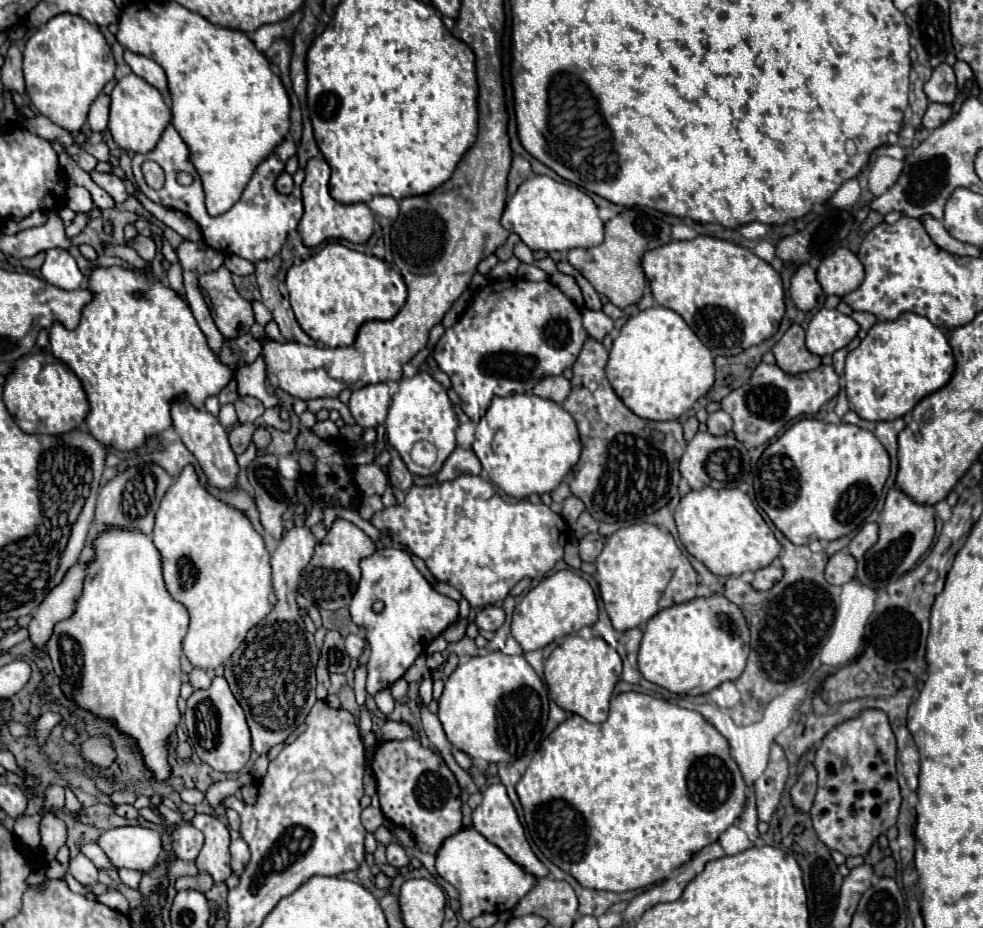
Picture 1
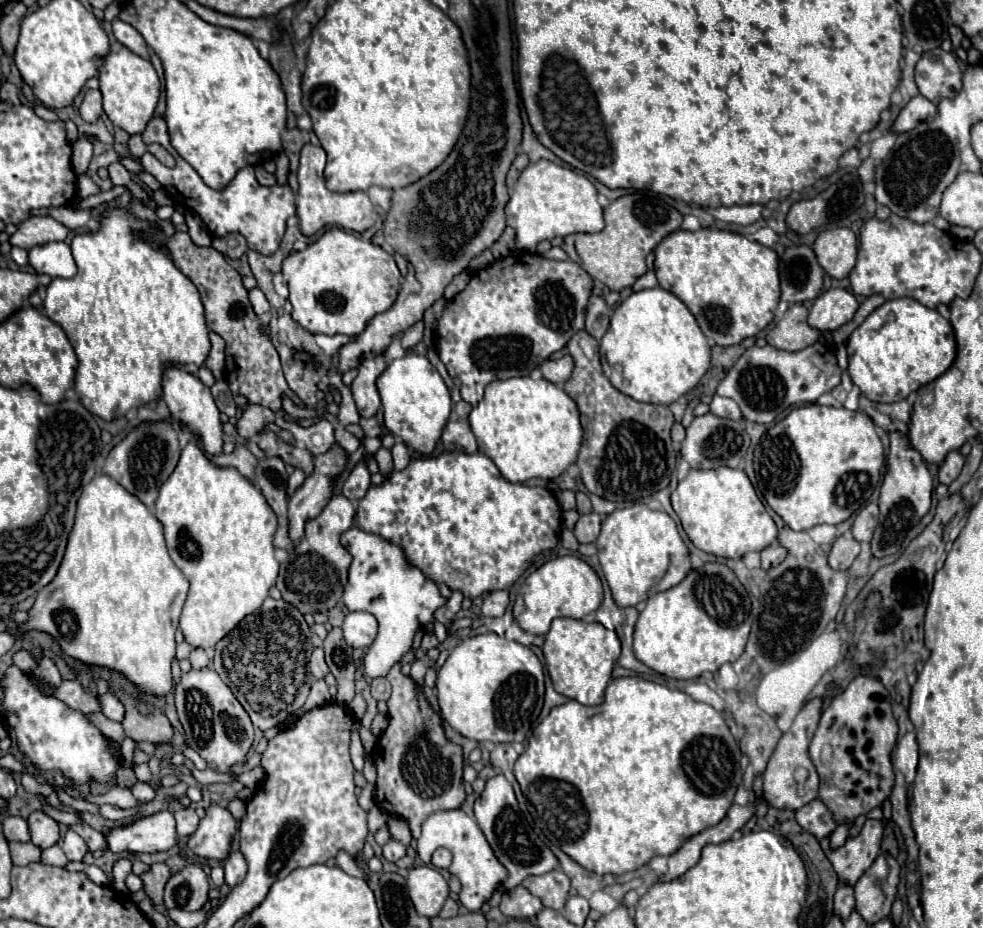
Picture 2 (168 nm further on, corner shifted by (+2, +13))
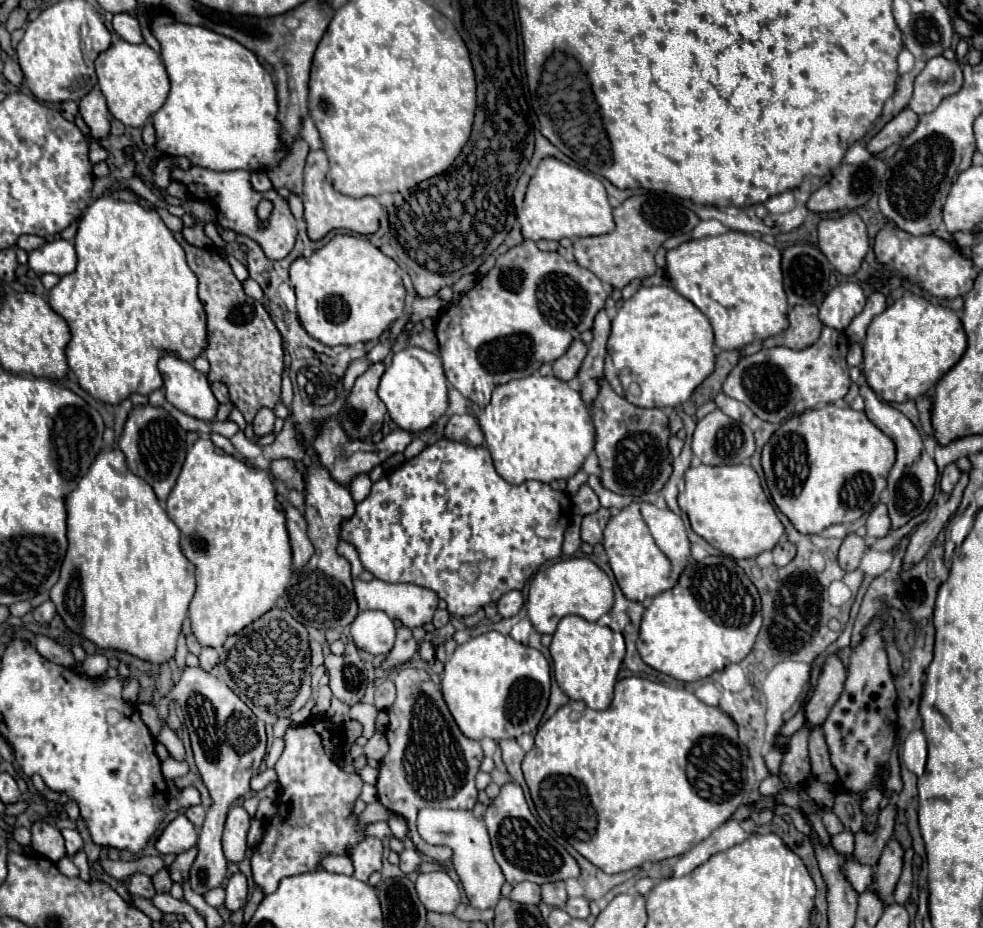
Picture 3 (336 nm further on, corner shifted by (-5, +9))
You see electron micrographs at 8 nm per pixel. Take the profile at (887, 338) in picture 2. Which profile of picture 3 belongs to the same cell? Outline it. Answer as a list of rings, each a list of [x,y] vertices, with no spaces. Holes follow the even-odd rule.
[[[902,296],[868,326],[862,372],[884,402],[906,402],[926,394],[964,354],[966,332],[952,308],[934,306],[922,296]]]

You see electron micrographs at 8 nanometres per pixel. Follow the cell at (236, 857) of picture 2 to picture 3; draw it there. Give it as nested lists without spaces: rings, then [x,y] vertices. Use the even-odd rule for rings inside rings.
[[[238,872],[226,884],[226,902],[224,902],[224,906],[230,912],[238,912],[246,904],[246,898],[248,898],[248,880],[242,872]]]

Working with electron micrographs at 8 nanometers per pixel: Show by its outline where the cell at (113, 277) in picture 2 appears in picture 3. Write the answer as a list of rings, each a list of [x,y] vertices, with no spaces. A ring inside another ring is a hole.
[[[116,188],[116,190],[120,190],[120,192],[116,192],[116,196],[122,196],[122,198],[114,200],[114,192],[102,194],[98,200],[94,200],[86,208],[84,216],[78,220],[78,232],[76,232],[76,238],[74,238],[74,246],[76,246],[76,254],[78,254],[78,266],[76,266],[74,272],[62,276],[60,282],[49,291],[48,296],[48,303],[52,310],[56,314],[60,314],[66,320],[68,328],[70,328],[70,342],[66,346],[68,366],[78,376],[80,386],[84,390],[88,390],[96,400],[100,400],[104,404],[118,404],[120,400],[128,398],[132,392],[148,396],[150,392],[158,390],[162,386],[162,376],[160,376],[156,364],[158,364],[158,358],[162,358],[164,354],[174,354],[174,356],[178,356],[182,360],[192,362],[206,348],[206,312],[204,312],[204,306],[200,304],[200,298],[198,298],[198,292],[196,292],[198,280],[196,280],[194,272],[188,268],[188,264],[186,264],[186,256],[184,256],[184,250],[182,250],[180,242],[174,238],[174,234],[168,230],[168,226],[162,222],[160,214],[152,206],[148,206],[140,196],[136,196],[128,188]]]

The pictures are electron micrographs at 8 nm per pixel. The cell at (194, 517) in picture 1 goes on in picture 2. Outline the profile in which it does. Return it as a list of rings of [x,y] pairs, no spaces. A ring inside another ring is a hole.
[[[189,442],[173,474],[163,482],[155,502],[155,518],[163,524],[165,542],[171,560],[189,580],[189,596],[181,614],[181,632],[193,648],[213,648],[221,636],[227,636],[249,612],[261,608],[269,588],[277,580],[279,562],[275,560],[273,534],[277,520],[259,488],[245,480],[235,468],[217,468],[205,454]]]

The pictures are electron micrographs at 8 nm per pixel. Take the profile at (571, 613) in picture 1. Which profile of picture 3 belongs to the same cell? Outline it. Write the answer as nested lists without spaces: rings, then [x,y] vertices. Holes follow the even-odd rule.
[[[566,558],[560,560],[546,570],[540,570],[528,592],[528,618],[540,634],[554,634],[558,622],[568,616],[576,614],[588,622],[596,622],[600,616],[608,614],[614,604],[614,590],[612,582],[604,570],[600,570],[590,558]]]

